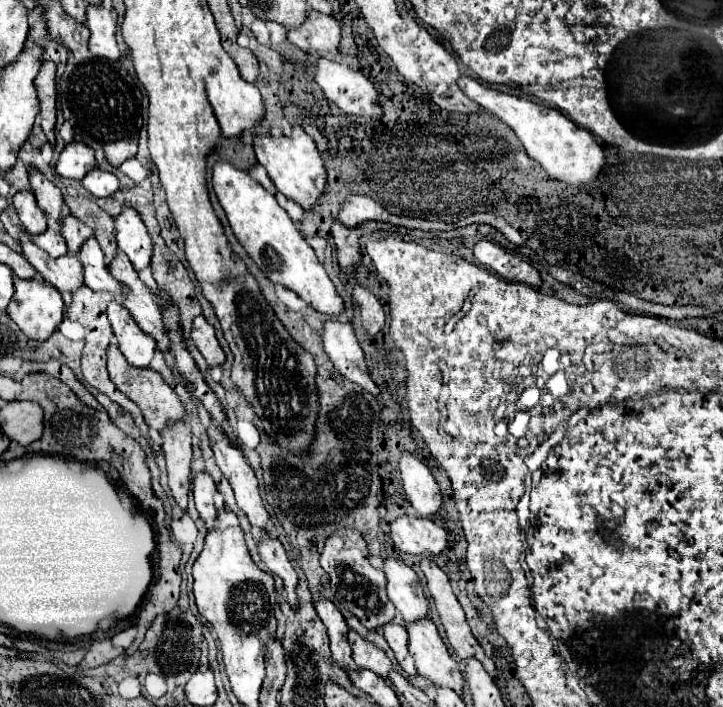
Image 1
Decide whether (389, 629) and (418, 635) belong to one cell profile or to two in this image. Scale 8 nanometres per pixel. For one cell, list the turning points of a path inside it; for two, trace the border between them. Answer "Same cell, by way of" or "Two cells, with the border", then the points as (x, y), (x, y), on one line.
Two cells, with the border (394, 621), (405, 626), (408, 636), (408, 649), (414, 658), (414, 665), (418, 674)

